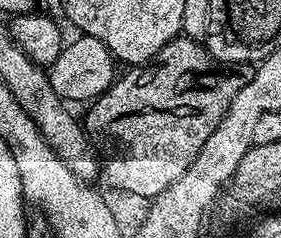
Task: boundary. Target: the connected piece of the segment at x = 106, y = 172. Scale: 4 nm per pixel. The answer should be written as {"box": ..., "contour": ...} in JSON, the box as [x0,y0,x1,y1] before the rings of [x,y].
{"box":[82,34,246,198],"contour":[[[181,34],[175,40],[166,42],[154,58],[146,64],[138,64],[127,69],[108,91],[96,97],[87,105],[88,117],[82,124],[93,137],[109,136],[120,143],[120,152],[116,152],[102,164],[102,180],[105,180],[118,194],[142,195],[147,198],[162,194],[166,186],[178,182],[190,162],[198,158],[206,138],[214,134],[214,126],[222,122],[234,94],[242,90],[246,76],[243,71],[233,70],[212,59],[207,47],[199,40],[189,40]]]}

